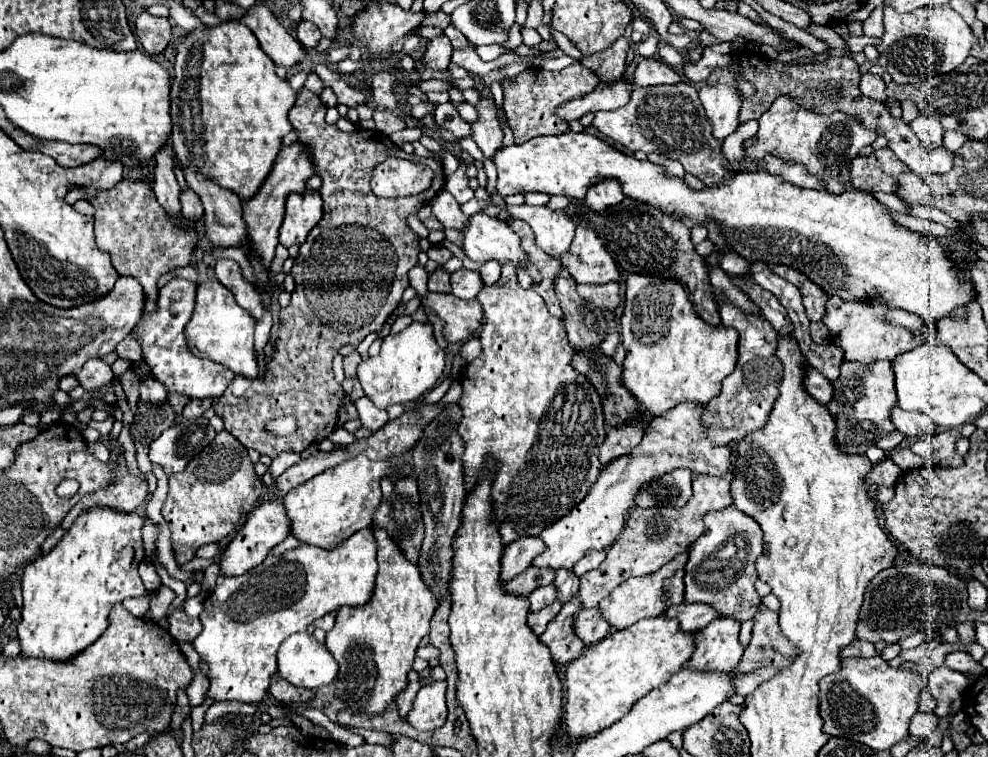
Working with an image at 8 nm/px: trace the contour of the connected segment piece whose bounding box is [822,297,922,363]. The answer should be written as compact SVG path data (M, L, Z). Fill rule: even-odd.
M830 297L826 303L826 317L822 319L828 327L832 341L844 349L846 361L860 361L860 363L874 363L878 359L894 359L902 351L910 351L922 343L910 329L894 327L884 321L878 313L876 303L846 303L842 299Z

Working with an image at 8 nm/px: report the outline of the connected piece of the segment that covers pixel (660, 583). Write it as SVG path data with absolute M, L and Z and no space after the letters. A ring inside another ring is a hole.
M682 553L674 557L670 563L666 563L660 571L648 577L632 577L618 585L606 599L600 603L600 613L602 617L610 623L612 629L626 629L632 623L644 619L644 617L660 617L662 613L668 611L668 607L678 605L684 601L684 563L688 559L688 553Z

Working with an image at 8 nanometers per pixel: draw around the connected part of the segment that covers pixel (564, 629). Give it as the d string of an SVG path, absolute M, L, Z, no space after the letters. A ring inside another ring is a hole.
M574 597L570 603L562 605L560 613L548 623L548 629L540 635L540 641L550 649L554 663L570 663L584 651L584 643L574 635L574 629L570 627L570 615L574 611L580 611L578 597Z

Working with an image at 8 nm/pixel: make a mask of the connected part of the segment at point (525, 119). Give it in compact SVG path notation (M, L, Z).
M576 63L566 67L564 71L552 73L544 69L528 69L514 77L514 81L504 85L504 111L508 117L508 123L514 131L516 143L526 143L534 137L542 135L560 135L568 131L568 121L560 119L556 115L556 107L570 99L580 99L594 91L594 87L600 83L600 79L586 69L584 65Z

